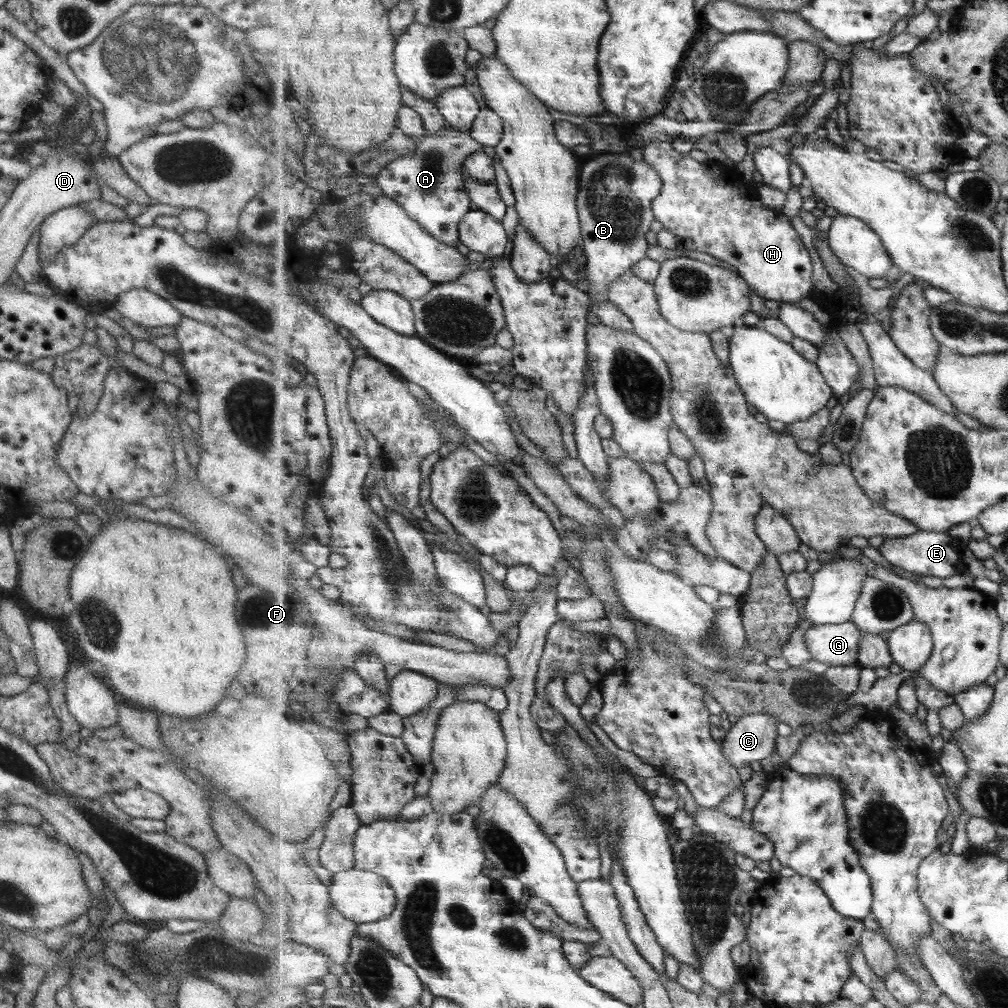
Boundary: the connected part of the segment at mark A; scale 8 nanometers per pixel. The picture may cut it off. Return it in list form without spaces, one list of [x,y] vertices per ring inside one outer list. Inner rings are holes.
[[[448,128],[417,138],[415,152],[397,158],[375,176],[385,196],[395,199],[423,228],[441,242],[456,247],[460,241],[459,223],[471,212],[469,190],[464,178],[466,160],[483,144],[470,132]]]

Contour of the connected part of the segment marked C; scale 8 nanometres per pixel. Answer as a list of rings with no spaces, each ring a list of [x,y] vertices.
[[[751,714],[731,725],[722,742],[731,765],[737,768],[760,762],[777,748],[777,722],[769,714]]]

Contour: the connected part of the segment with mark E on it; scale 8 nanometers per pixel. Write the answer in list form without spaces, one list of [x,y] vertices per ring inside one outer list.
[[[919,531],[908,537],[889,538],[878,548],[880,554],[891,565],[917,575],[935,576],[935,578],[951,578],[955,574],[968,572],[968,564],[963,559],[963,544],[951,537],[948,531],[927,532]]]

